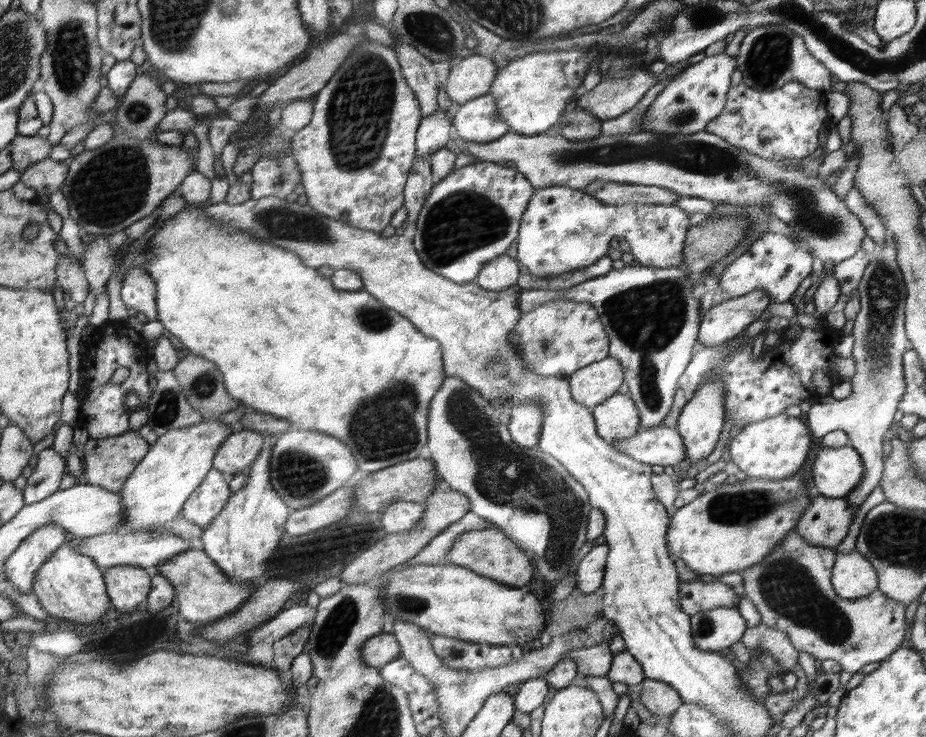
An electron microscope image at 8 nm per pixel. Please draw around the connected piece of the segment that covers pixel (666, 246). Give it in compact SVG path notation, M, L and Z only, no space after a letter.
M548 186L536 189L523 214L514 246L518 250L520 264L528 268L531 276L543 279L594 264L606 256L612 238L627 240L634 260L640 265L666 269L682 264L683 248L690 232L688 226L688 214L686 211L674 212L674 205L635 202L610 206L568 186Z

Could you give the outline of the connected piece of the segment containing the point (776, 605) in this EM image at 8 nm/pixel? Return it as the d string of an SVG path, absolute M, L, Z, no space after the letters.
M791 530L791 534L767 558L764 558L762 563L740 572L745 588L742 596L756 606L762 616L762 623L787 632L791 643L799 651L809 652L820 660L828 658L836 660L842 670L854 674L866 664L890 657L900 646L900 640L904 640L906 634L906 622L904 622L906 604L882 594L879 590L856 599L846 599L837 595L831 579L836 558L835 550L811 544Z

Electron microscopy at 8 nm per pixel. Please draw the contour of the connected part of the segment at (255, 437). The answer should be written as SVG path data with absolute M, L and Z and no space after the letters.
M245 429L236 432L216 455L215 468L230 478L237 472L248 472L263 450L263 444L264 436L260 433Z

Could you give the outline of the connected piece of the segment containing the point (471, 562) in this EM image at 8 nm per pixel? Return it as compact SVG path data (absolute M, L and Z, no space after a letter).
M498 528L473 530L461 534L444 559L444 564L466 567L475 574L483 575L484 578L494 579L496 582L514 587L524 587L524 584L532 580L532 574L534 574L530 557L525 550Z

